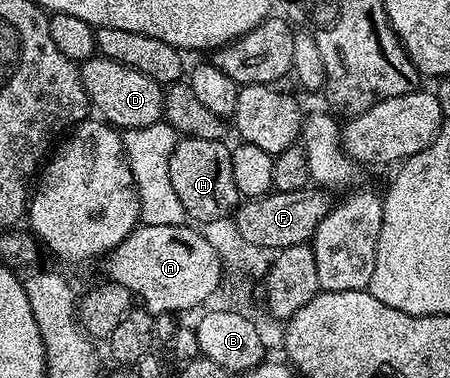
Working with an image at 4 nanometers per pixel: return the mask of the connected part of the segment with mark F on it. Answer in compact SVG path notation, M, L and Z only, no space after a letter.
M307 187L284 192L273 191L264 197L245 200L235 210L234 220L242 237L252 244L256 251L262 251L262 249L279 251L286 247L311 242L313 235L316 234L318 223L322 223L322 219L326 219L333 204L333 194L320 187Z

